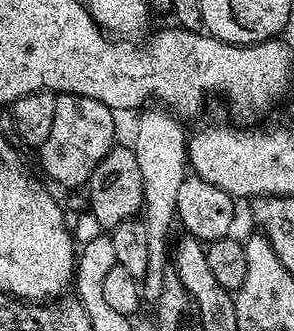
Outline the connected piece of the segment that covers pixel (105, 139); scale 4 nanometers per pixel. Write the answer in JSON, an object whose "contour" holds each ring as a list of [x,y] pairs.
{"contour":[[[59,95],[48,138],[36,148],[38,164],[46,171],[45,179],[55,180],[62,188],[89,185],[92,170],[96,170],[98,163],[115,147],[114,116],[110,107],[104,102],[96,102],[96,98]]]}

